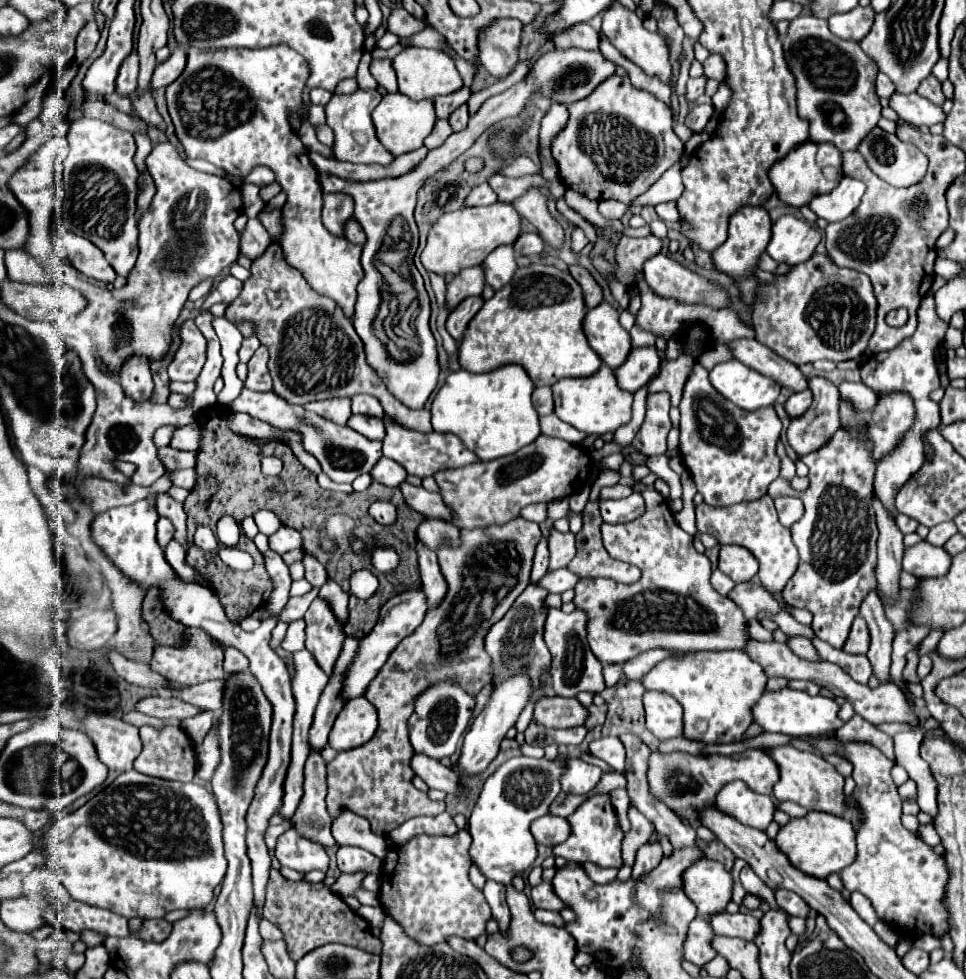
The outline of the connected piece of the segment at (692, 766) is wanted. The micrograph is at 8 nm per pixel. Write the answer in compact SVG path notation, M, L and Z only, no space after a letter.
M748 749L732 757L720 757L720 755L702 757L702 755L686 755L686 753L662 755L660 751L654 751L650 757L648 783L652 785L652 793L656 793L656 797L662 797L662 801L670 809L684 815L692 827L696 827L696 817L692 817L694 809L700 809L700 805L714 803L716 793L726 783L736 779L746 781L750 789L754 789L756 793L770 795L774 783L780 779L780 769L764 749Z

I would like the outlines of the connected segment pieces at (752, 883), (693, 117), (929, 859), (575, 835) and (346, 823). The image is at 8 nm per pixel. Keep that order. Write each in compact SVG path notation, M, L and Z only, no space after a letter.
M746 865L742 871L740 871L740 881L744 885L744 889L756 897L762 897L764 901L768 901L768 905L771 909L778 909L776 901L774 901L774 891L770 887L766 887L760 877L756 877L756 873L752 870L750 865Z
M696 105L696 107L688 113L688 117L686 117L686 125L688 125L694 133L698 133L698 131L702 131L702 129L706 127L708 119L712 117L712 113L714 113L714 107L712 107L712 105Z
M836 739L810 741L810 745L814 745L822 755L838 751L854 765L854 801L862 807L864 821L856 835L858 857L840 873L844 887L866 895L874 905L878 919L900 933L914 933L914 939L920 937L920 933L938 939L946 935L950 931L950 909L944 901L950 871L942 855L926 845L918 833L912 833L902 825L902 799L890 777L894 763L886 761L886 757L872 745L838 745Z
M596 793L588 797L570 817L568 823L572 827L570 837L554 847L556 857L564 857L574 863L592 861L600 867L620 867L622 865L622 829L618 825L616 811L612 809L612 801L608 793Z
M340 811L340 815L332 823L332 835L338 845L356 845L374 853L380 859L384 859L390 847L388 839L372 833L370 823L364 817L356 817L356 813L348 811Z

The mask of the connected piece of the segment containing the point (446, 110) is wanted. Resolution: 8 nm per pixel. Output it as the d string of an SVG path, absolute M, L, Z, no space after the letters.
M462 87L462 89L458 89L456 93L436 97L436 99L434 99L436 117L438 117L438 119L448 119L452 111L456 111L460 105L464 105L464 103L470 99L470 95L472 95L472 91L470 91L468 87Z

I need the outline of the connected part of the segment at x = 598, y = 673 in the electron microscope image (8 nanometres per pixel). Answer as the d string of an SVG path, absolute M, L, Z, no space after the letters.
M548 609L548 619L544 625L544 639L552 653L552 687L554 693L560 697L576 697L580 691L604 691L604 677L602 665L588 649L586 633L584 633L584 613L578 609L570 615L562 609Z

